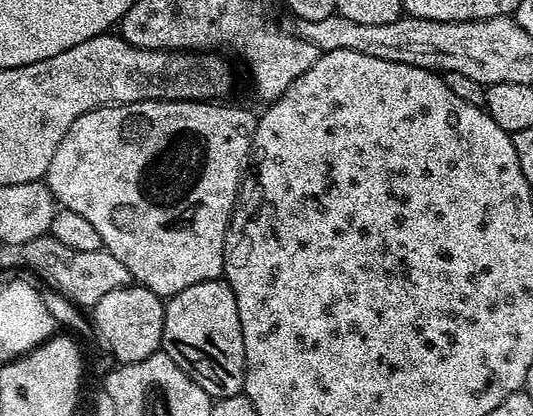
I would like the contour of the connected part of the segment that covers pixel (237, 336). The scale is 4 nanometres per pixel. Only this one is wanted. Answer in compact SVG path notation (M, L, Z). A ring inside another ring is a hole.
M224 279L204 280L195 286L187 286L187 290L179 290L174 296L168 297L165 304L165 317L163 318L163 338L161 339L161 348L164 355L171 358L171 362L175 362L175 366L179 366L179 370L183 370L190 378L199 385L202 390L213 400L222 400L223 398L231 398L232 396L242 395L245 386L245 351L243 350L243 326L239 322L239 306L235 306L235 294L231 290L231 286L225 283Z

